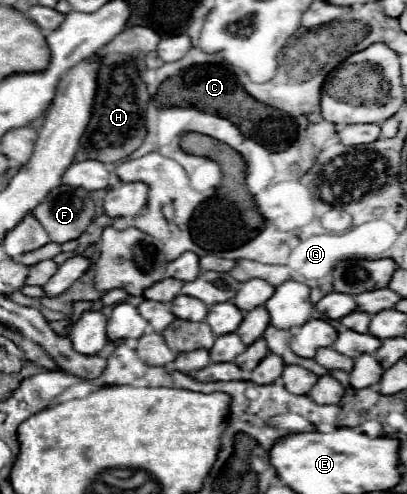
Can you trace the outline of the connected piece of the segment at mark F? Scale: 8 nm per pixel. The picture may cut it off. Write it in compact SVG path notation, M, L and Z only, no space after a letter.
M63 184L53 190L31 214L47 230L51 242L65 244L85 232L93 220L95 204L87 190Z

